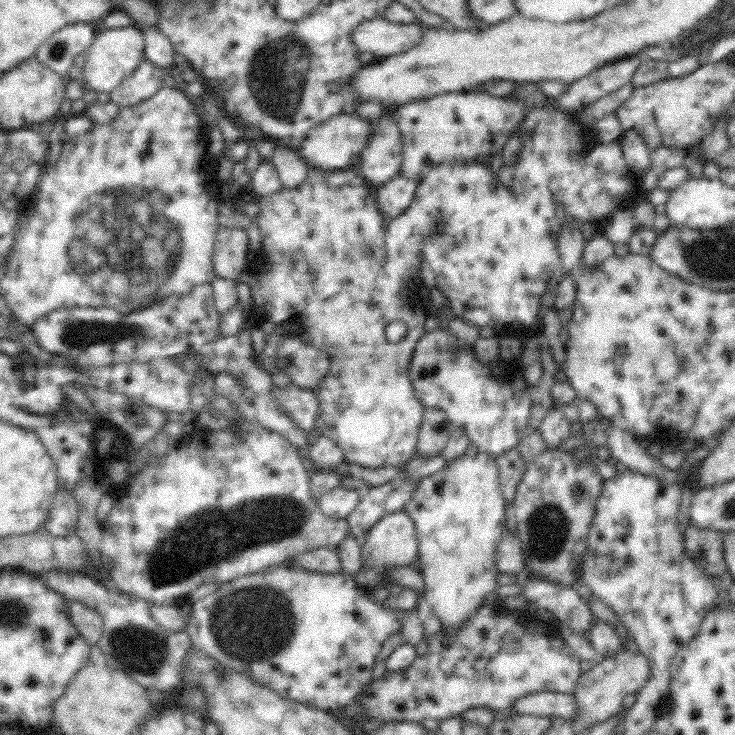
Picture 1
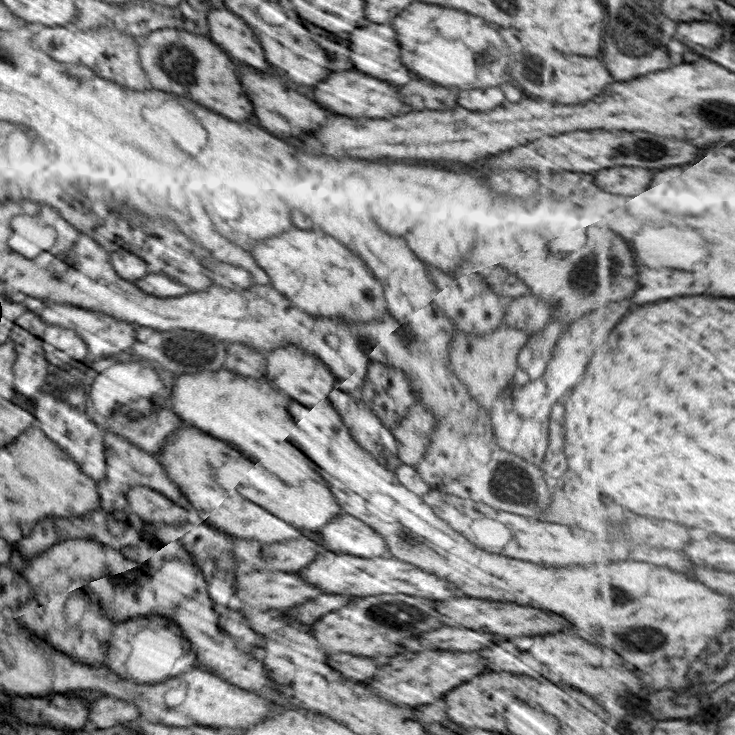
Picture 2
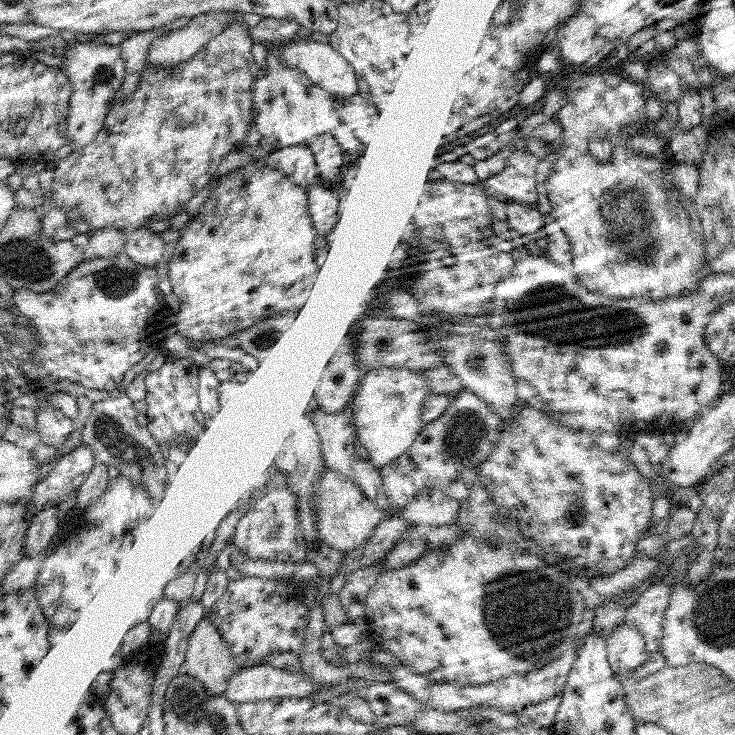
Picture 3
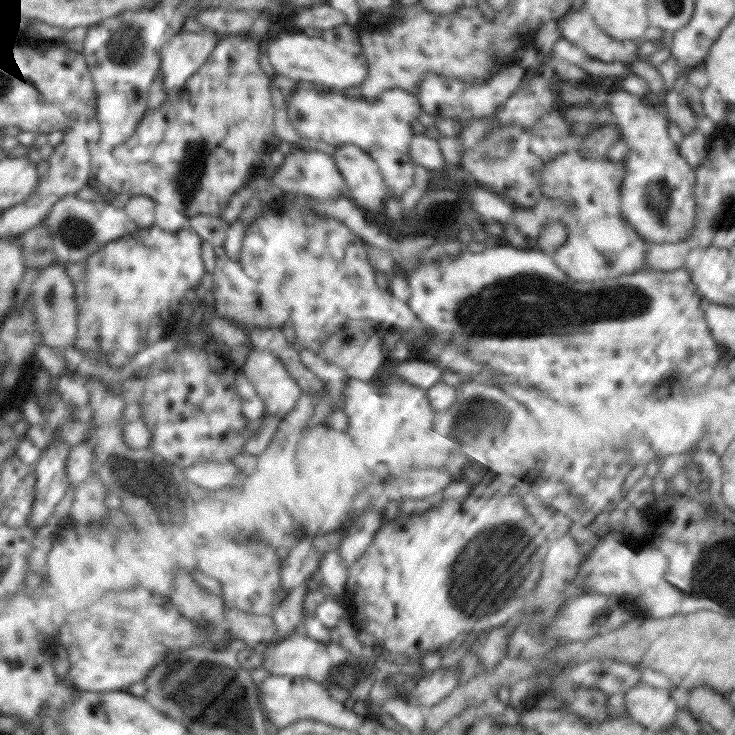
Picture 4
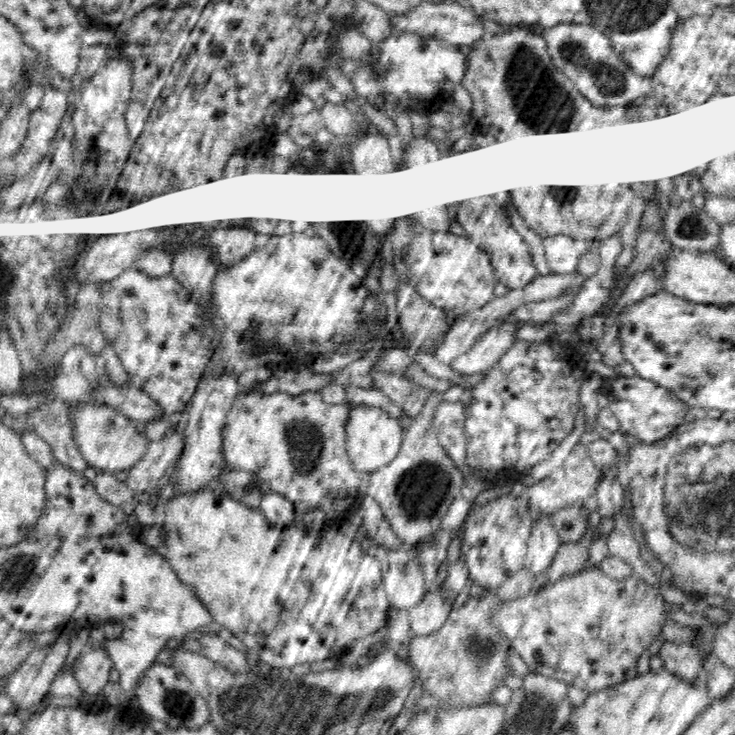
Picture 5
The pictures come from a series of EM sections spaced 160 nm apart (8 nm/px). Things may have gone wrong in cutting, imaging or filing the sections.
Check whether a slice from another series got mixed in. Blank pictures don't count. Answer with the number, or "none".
2

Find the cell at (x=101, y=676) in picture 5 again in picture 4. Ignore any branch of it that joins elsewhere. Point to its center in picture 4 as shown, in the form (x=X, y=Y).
(x=652, y=707)

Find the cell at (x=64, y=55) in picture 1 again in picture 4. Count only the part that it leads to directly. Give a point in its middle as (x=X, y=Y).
(x=670, y=1)

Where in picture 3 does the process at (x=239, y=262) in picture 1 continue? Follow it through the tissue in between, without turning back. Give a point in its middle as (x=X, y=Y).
(x=523, y=221)

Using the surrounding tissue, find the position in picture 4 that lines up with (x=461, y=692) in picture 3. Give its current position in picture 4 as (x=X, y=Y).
(x=412, y=672)

